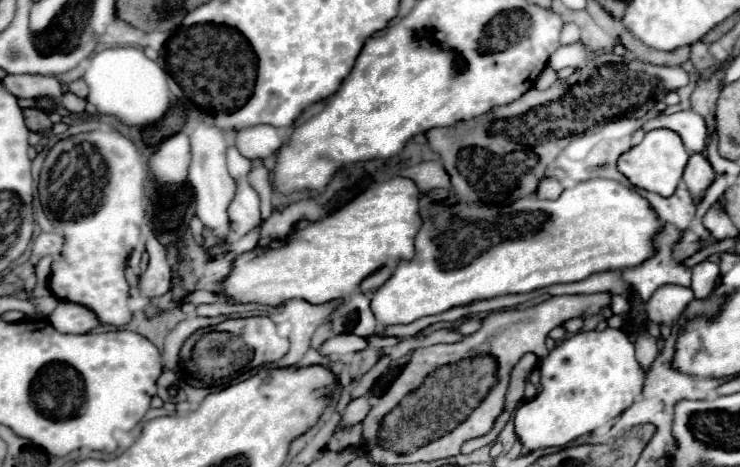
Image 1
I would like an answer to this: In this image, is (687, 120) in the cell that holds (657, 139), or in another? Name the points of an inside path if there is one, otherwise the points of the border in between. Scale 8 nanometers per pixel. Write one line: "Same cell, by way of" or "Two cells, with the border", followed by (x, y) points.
Two cells, with the border (646, 132), (660, 128), (672, 129), (681, 136), (690, 156)

